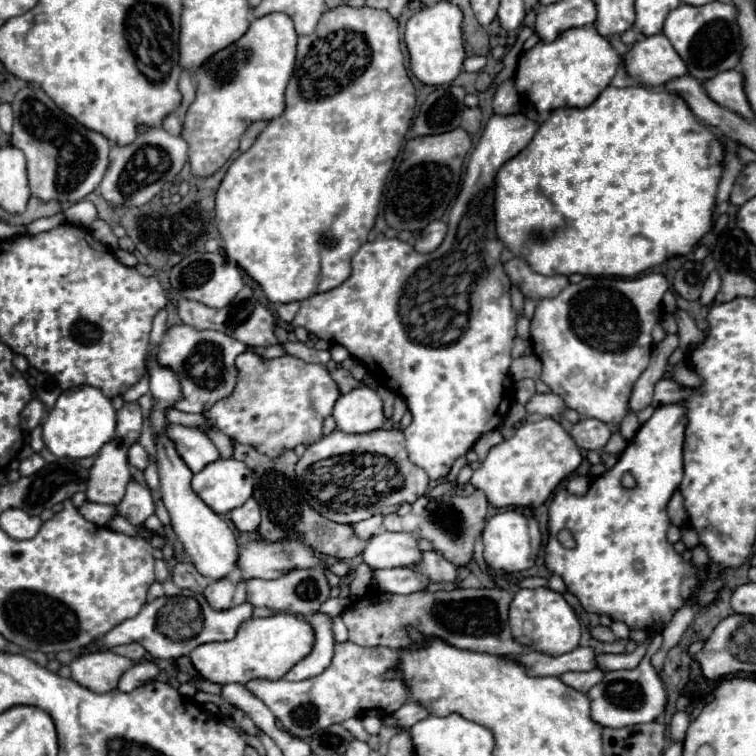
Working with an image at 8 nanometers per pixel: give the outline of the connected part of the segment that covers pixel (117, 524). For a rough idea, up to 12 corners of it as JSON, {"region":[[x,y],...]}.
{"region":[[111,519],[111,529],[137,535],[137,527],[125,519]]}

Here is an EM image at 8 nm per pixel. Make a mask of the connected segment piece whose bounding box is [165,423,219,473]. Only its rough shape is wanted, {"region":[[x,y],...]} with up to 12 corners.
{"region":[[173,425],[165,433],[193,473],[219,459],[197,427]]}

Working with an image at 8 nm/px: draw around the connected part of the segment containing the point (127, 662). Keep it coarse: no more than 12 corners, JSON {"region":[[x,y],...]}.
{"region":[[93,651],[71,661],[71,679],[113,691],[131,659]]}

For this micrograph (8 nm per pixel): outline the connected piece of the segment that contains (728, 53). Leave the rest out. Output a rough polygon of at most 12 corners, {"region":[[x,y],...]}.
{"region":[[679,5],[663,35],[709,81],[737,69],[743,41],[737,9]]}

